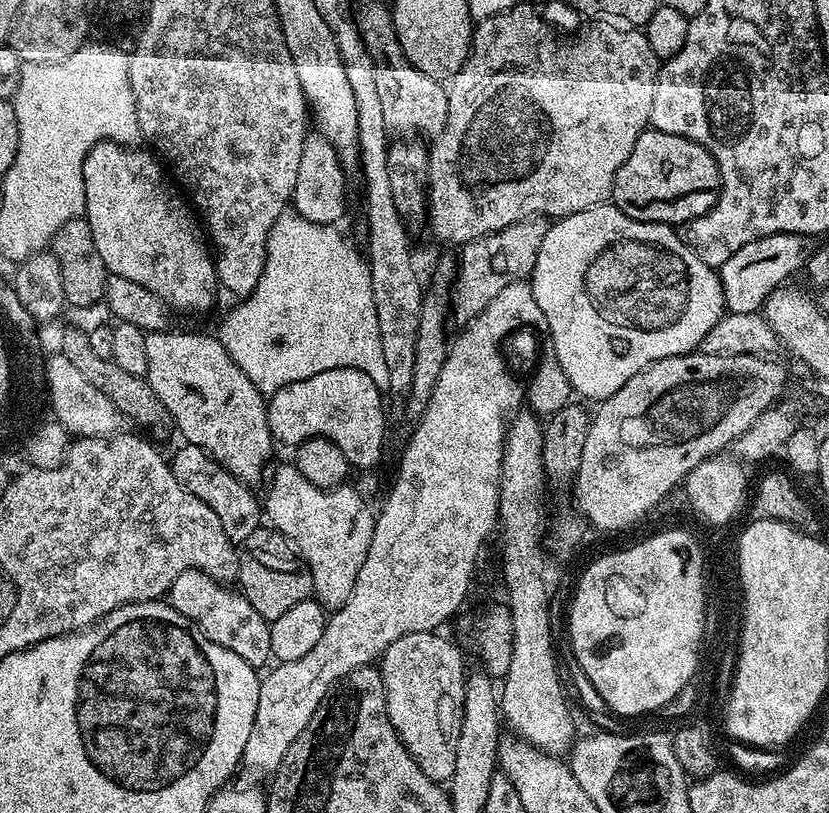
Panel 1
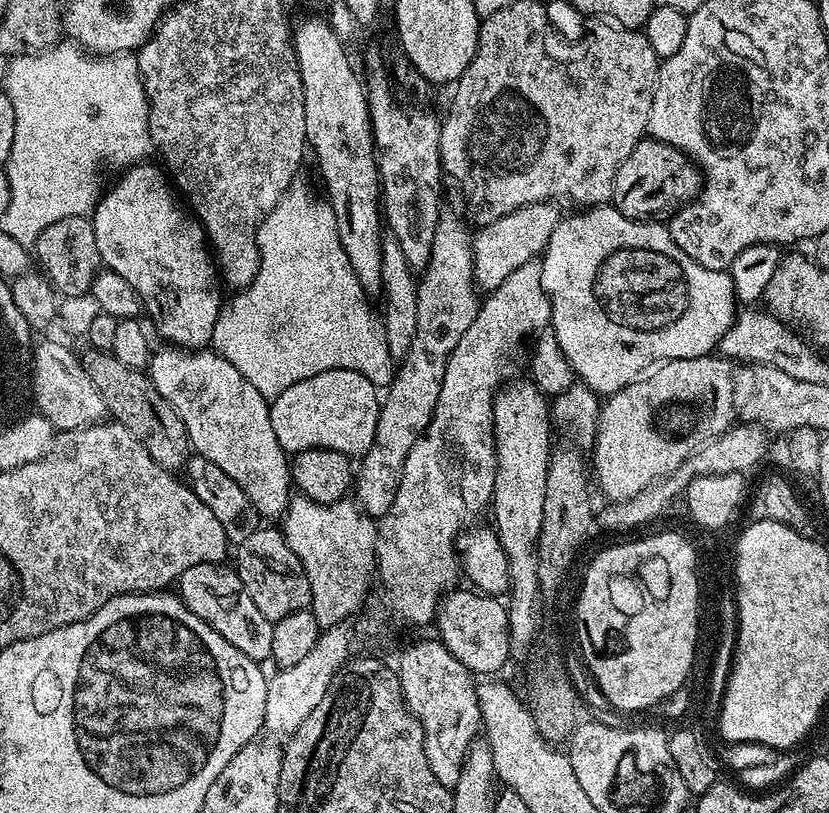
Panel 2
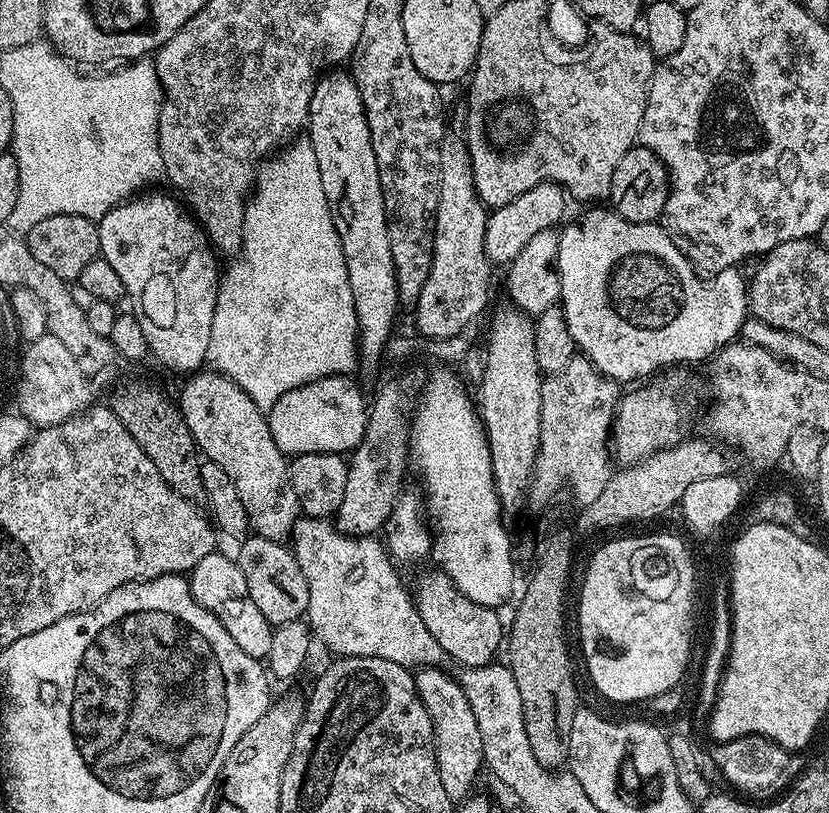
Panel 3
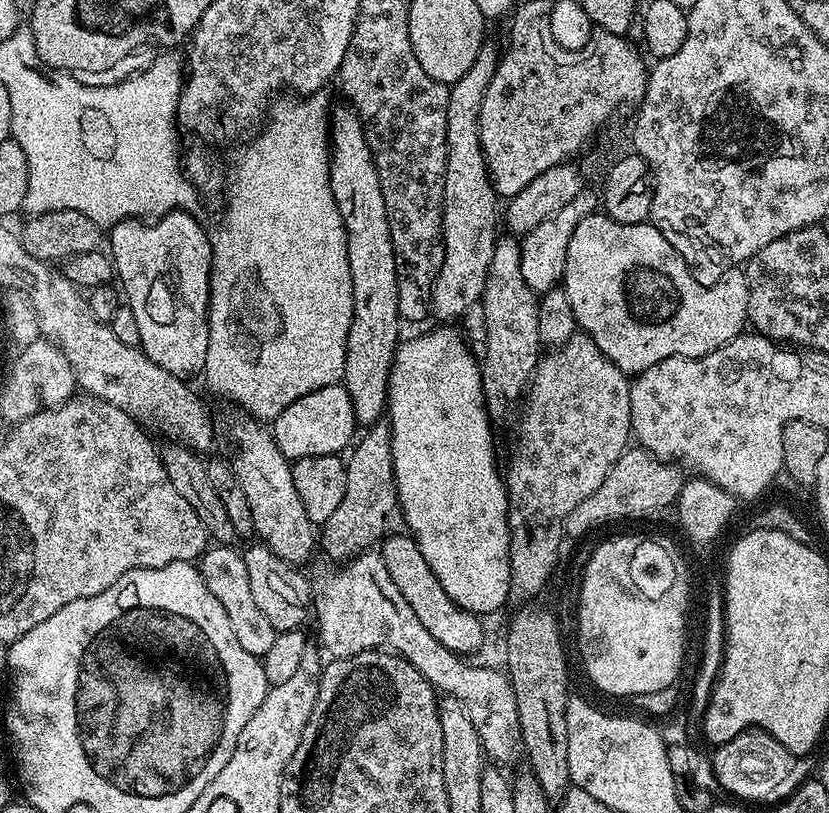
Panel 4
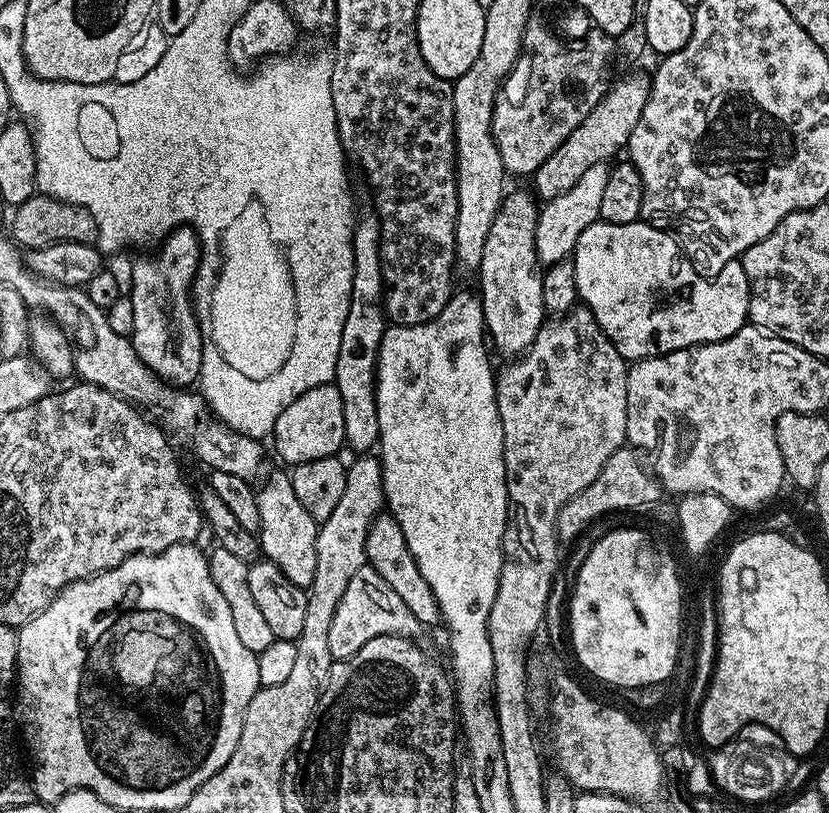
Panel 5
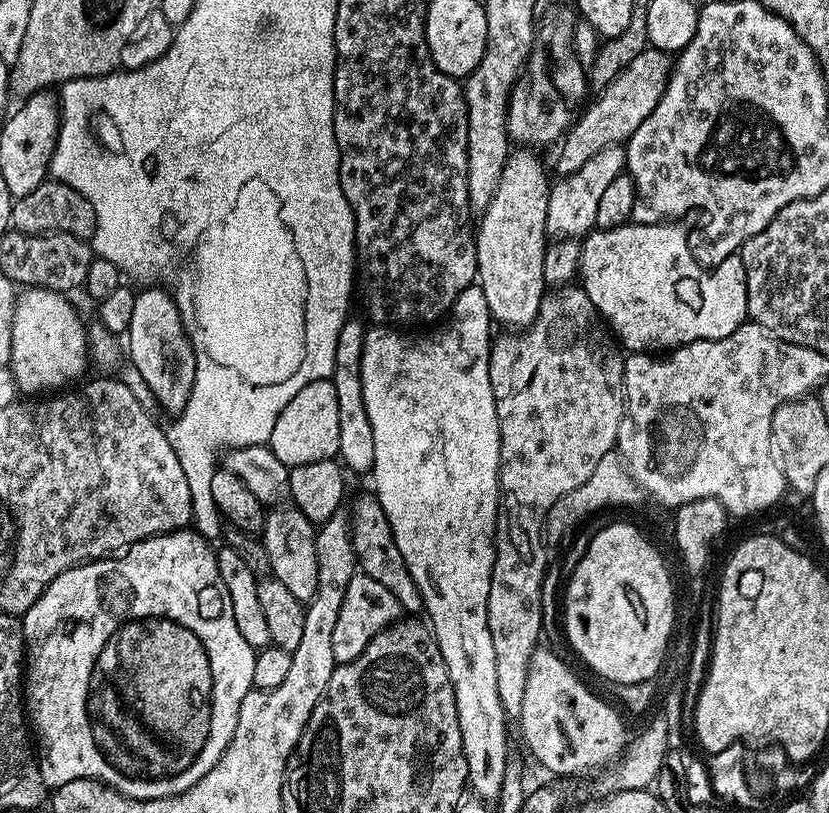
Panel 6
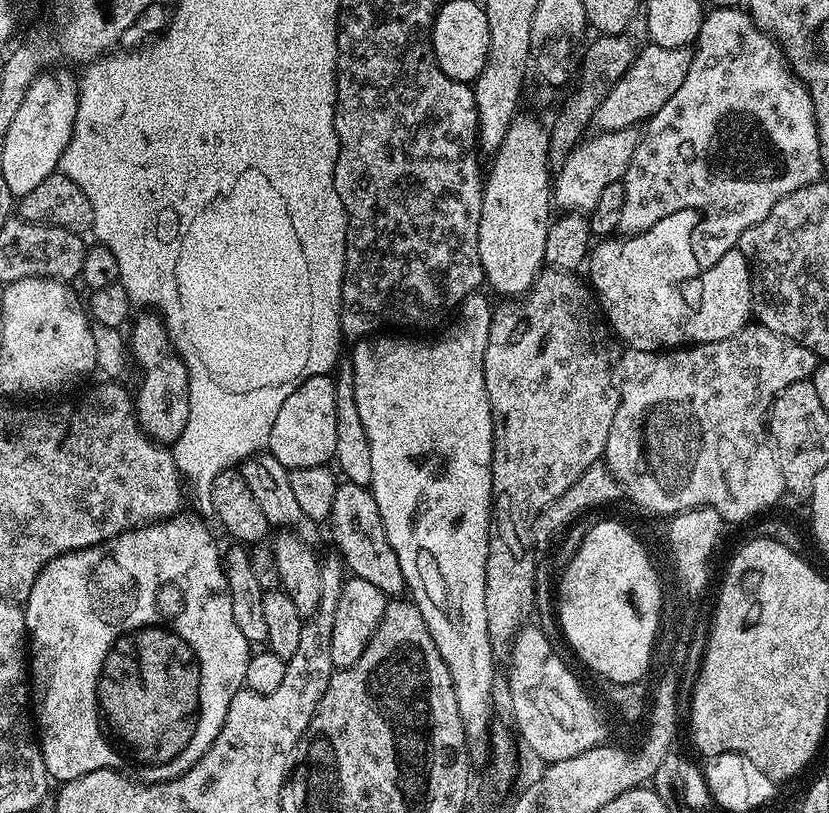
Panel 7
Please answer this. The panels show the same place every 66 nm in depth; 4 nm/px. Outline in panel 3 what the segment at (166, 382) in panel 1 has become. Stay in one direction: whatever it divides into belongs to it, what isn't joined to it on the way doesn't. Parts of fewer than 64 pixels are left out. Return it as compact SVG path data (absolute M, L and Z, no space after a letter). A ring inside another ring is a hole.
M201 370L185 380L188 381L180 388L178 407L203 459L222 466L222 470L230 474L234 486L238 486L238 498L242 498L246 506L248 522L255 535L287 541L302 513L290 482L289 457L278 450L265 409L258 407L242 386L221 372Z

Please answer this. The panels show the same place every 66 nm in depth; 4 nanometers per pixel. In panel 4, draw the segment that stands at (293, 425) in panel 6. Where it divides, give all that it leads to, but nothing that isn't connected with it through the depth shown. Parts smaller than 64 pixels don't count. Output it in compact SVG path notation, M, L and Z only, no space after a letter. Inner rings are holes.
M338 383L334 386L322 386L322 390L302 394L302 398L290 402L290 406L286 406L286 410L282 410L282 414L278 414L278 418L271 421L270 431L276 439L278 450L282 450L284 457L291 462L343 453L353 443L358 425L354 418L350 394L343 383Z

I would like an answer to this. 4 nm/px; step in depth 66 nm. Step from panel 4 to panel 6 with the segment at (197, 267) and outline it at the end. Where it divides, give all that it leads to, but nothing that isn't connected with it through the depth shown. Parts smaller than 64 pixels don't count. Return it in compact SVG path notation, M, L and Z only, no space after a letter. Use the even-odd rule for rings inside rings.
M148 286L136 292L134 314L130 317L126 339L127 359L128 356L132 359L141 382L173 418L179 417L194 390L196 355L171 291L160 286Z

